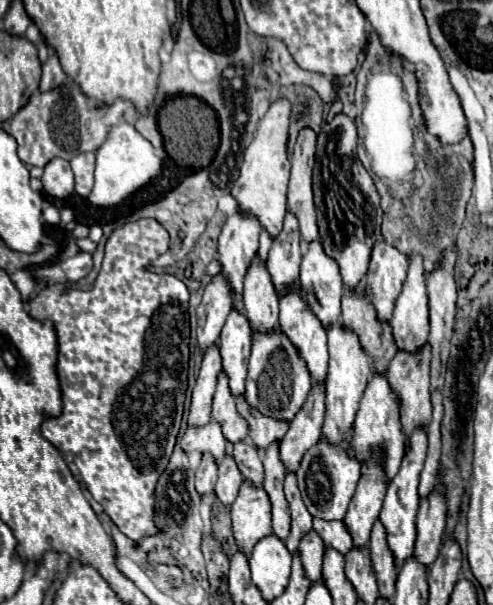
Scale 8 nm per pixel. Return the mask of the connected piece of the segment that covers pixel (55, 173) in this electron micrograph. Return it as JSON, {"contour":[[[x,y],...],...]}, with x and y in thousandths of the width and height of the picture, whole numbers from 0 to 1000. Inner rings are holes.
{"contour":[[[105,261],[89,274],[89,291],[85,291],[89,317],[105,324],[110,331],[134,331],[150,321],[150,288],[142,281],[138,264],[130,261]]]}

